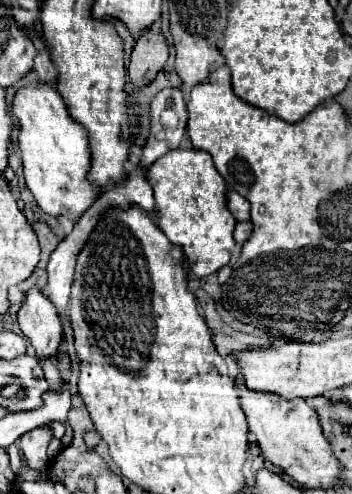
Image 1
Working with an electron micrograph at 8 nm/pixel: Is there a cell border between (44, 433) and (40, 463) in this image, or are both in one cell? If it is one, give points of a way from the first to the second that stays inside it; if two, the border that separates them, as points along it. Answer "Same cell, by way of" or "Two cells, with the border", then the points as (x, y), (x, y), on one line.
Same cell, by way of (34, 458)

